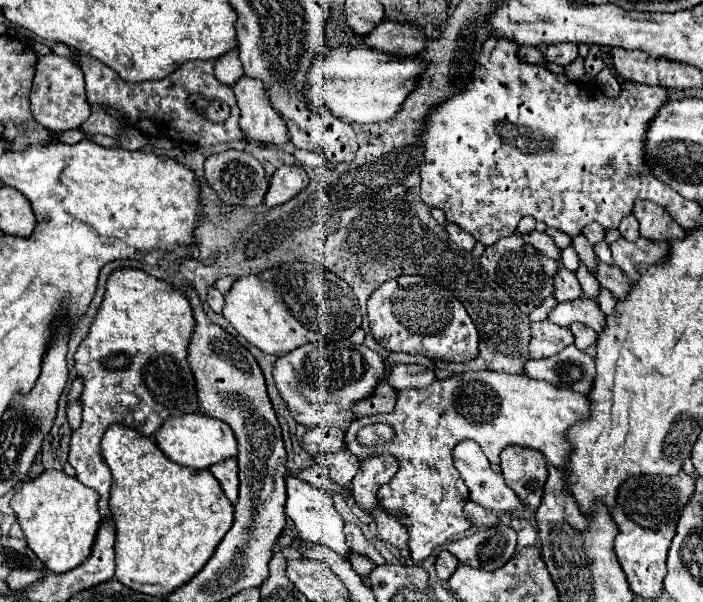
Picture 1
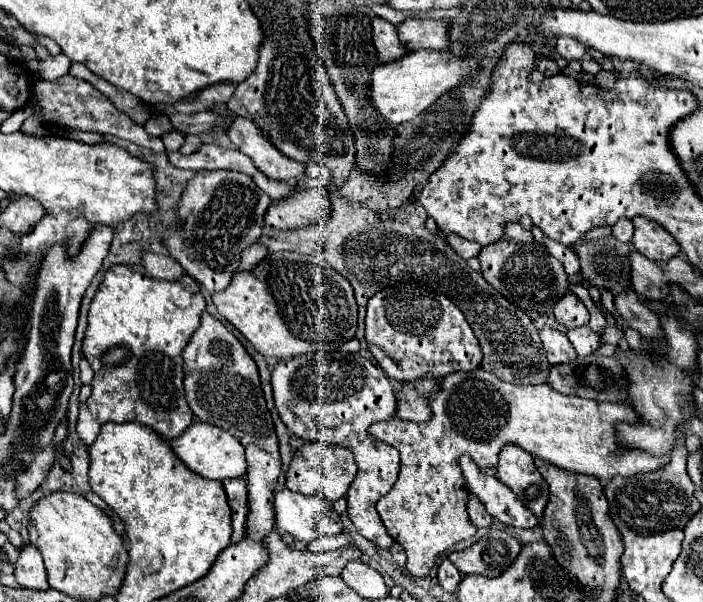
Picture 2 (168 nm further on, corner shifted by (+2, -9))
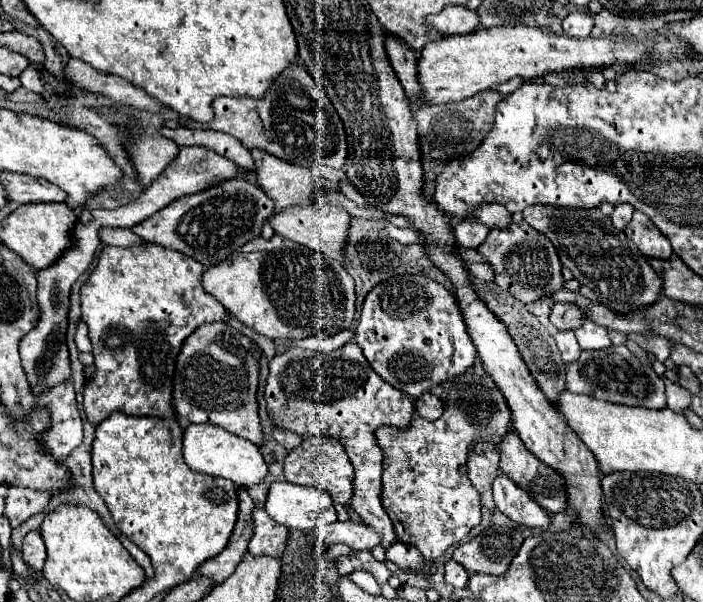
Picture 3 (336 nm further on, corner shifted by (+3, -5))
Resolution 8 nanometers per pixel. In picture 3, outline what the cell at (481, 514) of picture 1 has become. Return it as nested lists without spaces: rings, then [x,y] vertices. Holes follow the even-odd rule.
[[[473,442],[469,462],[467,462],[467,478],[471,480],[473,488],[481,496],[481,506],[489,512],[495,510],[493,494],[491,494],[491,482],[499,474],[499,446],[493,448],[493,444],[477,444]]]

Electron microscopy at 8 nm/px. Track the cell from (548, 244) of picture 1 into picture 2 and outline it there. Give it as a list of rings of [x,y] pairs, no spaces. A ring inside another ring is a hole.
[[[510,222],[504,228],[504,240],[510,240],[510,242],[532,242],[532,234],[528,230],[524,230],[518,222]]]

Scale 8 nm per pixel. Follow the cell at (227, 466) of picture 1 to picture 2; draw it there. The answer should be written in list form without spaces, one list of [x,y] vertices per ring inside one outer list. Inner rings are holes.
[[[230,478],[222,482],[228,494],[228,504],[232,508],[232,542],[244,540],[246,534],[246,518],[248,518],[248,484],[246,478]]]

